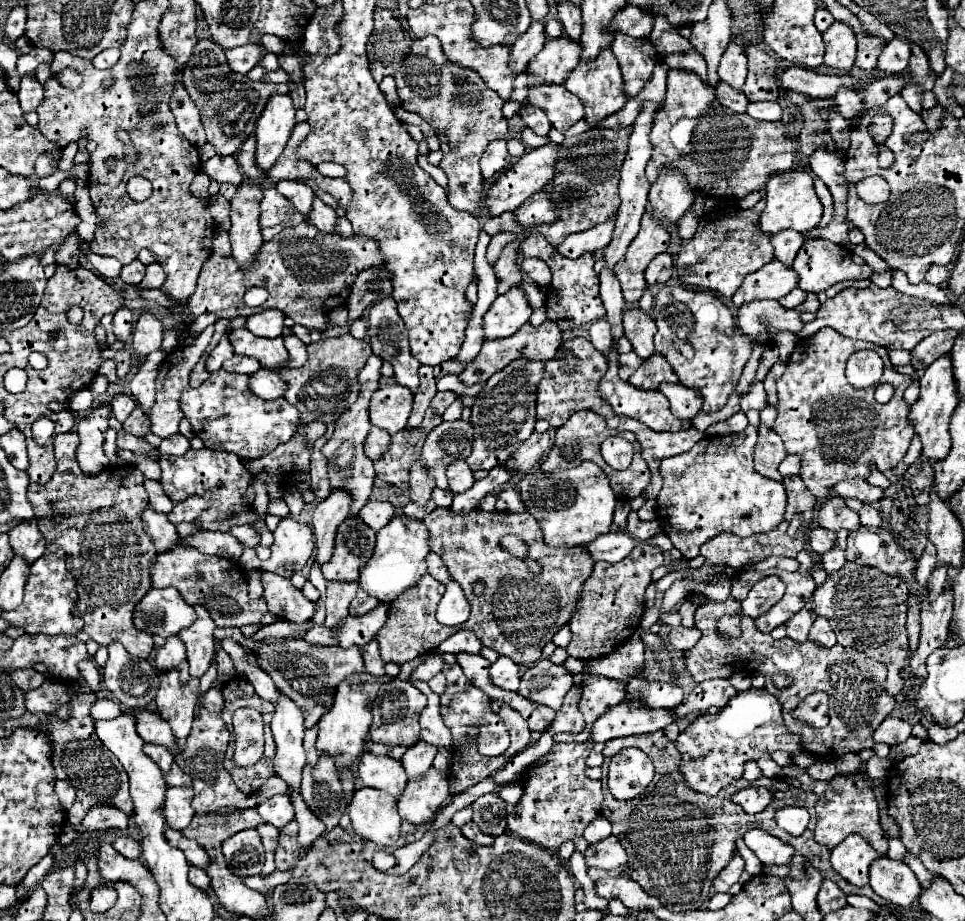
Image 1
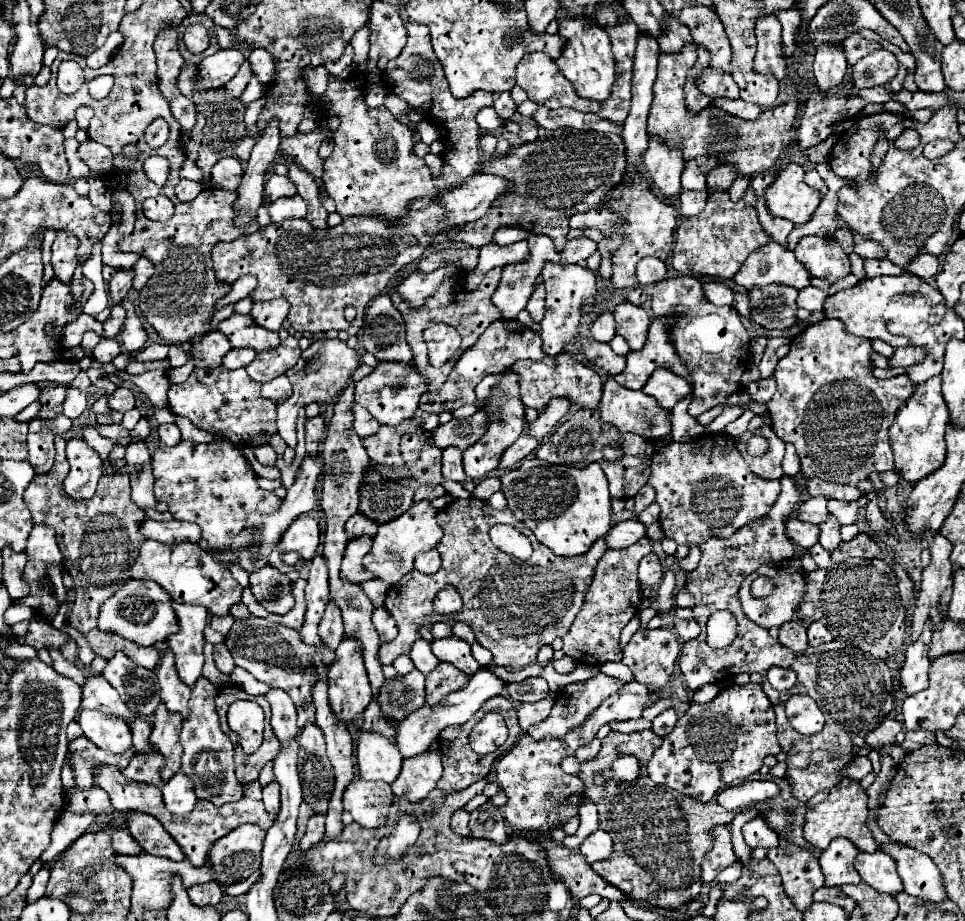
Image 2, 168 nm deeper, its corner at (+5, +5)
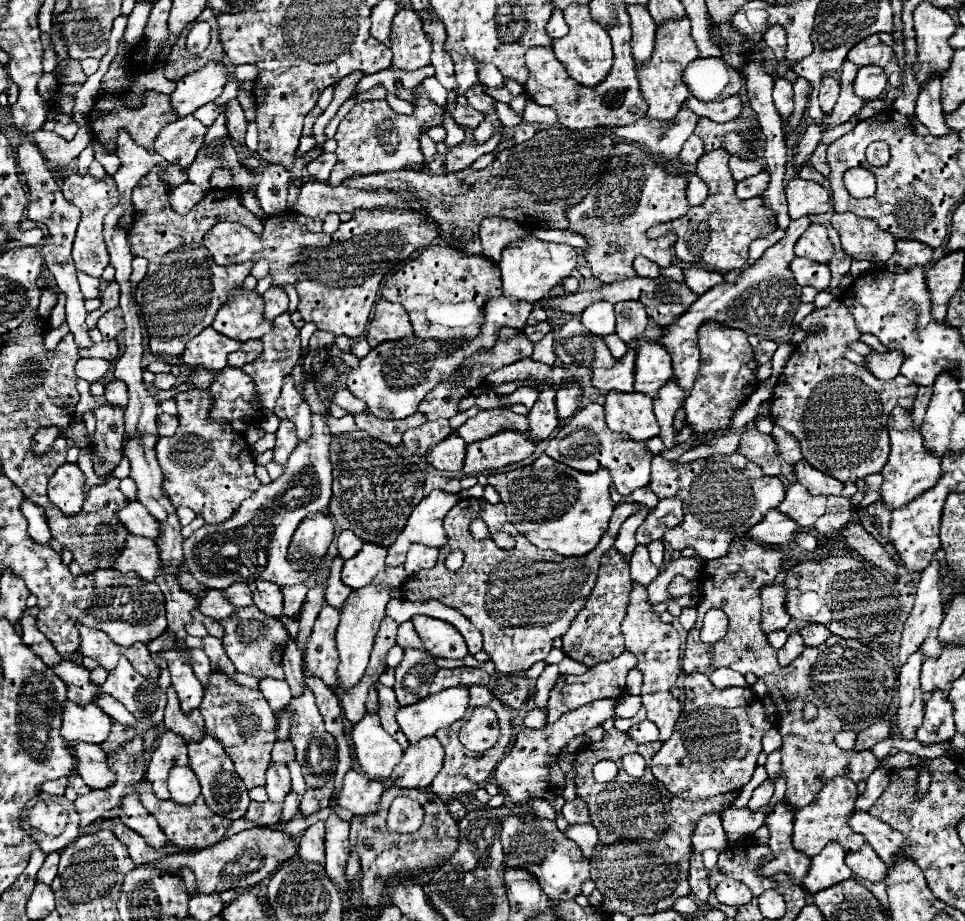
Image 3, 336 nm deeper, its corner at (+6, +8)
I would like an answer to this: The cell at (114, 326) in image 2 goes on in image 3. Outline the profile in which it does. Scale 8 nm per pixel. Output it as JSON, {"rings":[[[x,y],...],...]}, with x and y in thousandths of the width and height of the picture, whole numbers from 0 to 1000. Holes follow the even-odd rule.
{"rings":[[[118,334],[114,339],[110,339],[104,347],[102,347],[102,358],[106,360],[108,369],[118,369],[126,358],[128,358],[128,347],[124,341],[124,334]]]}

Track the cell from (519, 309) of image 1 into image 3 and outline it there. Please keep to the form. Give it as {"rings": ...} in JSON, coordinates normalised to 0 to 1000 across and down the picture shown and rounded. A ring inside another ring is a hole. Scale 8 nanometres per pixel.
{"rings":[[[547,254],[543,263],[535,263],[535,267],[526,267],[522,271],[518,282],[520,293],[520,306],[522,306],[522,321],[533,321],[539,326],[555,328],[564,324],[576,308],[580,308],[584,302],[591,300],[591,295],[597,289],[599,274],[593,267],[587,265],[574,265],[558,261],[553,254]]]}

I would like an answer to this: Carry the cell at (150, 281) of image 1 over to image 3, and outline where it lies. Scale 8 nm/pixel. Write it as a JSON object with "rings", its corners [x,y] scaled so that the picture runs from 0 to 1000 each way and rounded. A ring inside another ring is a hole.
{"rings":[[[139,280],[137,282],[137,300],[135,300],[135,306],[137,308],[143,308],[149,302],[151,291],[153,291],[153,282],[151,280]]]}

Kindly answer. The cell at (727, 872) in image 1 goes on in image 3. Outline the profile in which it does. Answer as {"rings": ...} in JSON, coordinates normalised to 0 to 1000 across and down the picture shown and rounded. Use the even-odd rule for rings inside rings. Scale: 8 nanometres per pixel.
{"rings":[[[730,884],[725,888],[725,893],[721,895],[721,901],[717,906],[717,921],[723,925],[730,925],[732,921],[750,925],[754,921],[752,903],[748,899],[744,884]]]}

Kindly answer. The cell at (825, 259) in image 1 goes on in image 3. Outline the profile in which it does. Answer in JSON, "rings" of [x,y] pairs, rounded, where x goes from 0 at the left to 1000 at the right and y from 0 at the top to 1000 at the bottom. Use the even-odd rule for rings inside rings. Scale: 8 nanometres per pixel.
{"rings":[[[839,243],[831,258],[825,263],[825,278],[833,278],[846,284],[858,284],[864,271],[852,243]]]}

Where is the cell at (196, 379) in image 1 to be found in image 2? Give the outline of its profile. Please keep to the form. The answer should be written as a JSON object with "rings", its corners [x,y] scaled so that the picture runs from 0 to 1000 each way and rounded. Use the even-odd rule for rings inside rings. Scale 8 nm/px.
{"rings":[[[196,390],[190,398],[183,398],[183,401],[179,401],[179,403],[175,405],[177,416],[192,416],[192,414],[194,414],[194,409],[196,409],[196,405],[198,405],[200,401],[202,401],[200,390]]]}

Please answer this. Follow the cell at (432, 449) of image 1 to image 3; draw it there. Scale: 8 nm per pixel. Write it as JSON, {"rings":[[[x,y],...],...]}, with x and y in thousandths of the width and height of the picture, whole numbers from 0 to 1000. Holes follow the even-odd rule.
{"rings":[[[520,443],[495,447],[495,452],[487,454],[481,463],[477,463],[477,467],[473,467],[473,471],[479,473],[487,482],[493,478],[508,476],[522,467],[535,467],[537,471],[551,476],[549,463],[547,463],[547,452],[537,452],[537,450],[533,450],[528,445],[520,445]]]}

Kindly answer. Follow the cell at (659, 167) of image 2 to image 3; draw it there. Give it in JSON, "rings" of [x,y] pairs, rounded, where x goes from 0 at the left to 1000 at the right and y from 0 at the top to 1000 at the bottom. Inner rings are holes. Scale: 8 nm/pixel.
{"rings":[[[705,117],[696,132],[678,132],[678,128],[663,128],[651,137],[632,137],[634,148],[659,154],[661,159],[669,159],[678,169],[688,176],[698,176],[707,163],[707,156],[717,148],[721,139],[723,126],[715,119]]]}

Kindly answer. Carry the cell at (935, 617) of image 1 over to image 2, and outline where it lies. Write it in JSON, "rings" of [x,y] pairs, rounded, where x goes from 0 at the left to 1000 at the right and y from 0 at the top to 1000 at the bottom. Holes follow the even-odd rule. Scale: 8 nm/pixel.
{"rings":[[[961,683],[948,698],[940,702],[938,722],[934,729],[934,742],[938,750],[950,752],[961,746],[961,726],[963,726],[963,700],[965,700],[965,683]]]}

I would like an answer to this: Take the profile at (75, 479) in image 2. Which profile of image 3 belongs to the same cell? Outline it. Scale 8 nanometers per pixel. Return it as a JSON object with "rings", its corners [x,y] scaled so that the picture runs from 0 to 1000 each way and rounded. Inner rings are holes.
{"rings":[[[66,504],[50,523],[50,539],[66,560],[83,556],[87,545],[87,515],[81,504]]]}

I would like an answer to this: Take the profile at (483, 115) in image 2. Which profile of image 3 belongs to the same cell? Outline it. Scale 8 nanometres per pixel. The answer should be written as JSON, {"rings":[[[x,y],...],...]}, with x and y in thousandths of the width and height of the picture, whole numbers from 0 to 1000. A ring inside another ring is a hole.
{"rings":[[[473,113],[473,115],[462,115],[462,119],[466,122],[466,126],[470,128],[470,132],[475,137],[481,139],[493,139],[495,132],[499,132],[499,126],[495,119],[489,119],[489,115],[485,113]]]}

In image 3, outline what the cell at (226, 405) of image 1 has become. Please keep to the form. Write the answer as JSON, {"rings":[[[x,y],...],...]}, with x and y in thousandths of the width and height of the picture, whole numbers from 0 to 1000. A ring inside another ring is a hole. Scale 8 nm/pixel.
{"rings":[[[234,397],[230,404],[222,404],[224,415],[216,421],[222,430],[218,447],[220,456],[242,456],[251,454],[257,460],[269,460],[274,445],[263,426],[263,415],[249,400]]]}

